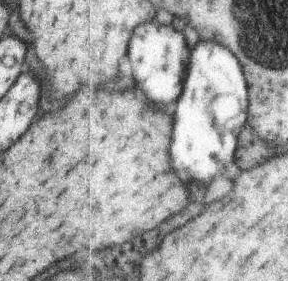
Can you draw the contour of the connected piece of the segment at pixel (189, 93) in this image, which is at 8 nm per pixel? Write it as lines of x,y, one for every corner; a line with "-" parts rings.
201,38
191,50
184,92
172,109
171,157
175,171
189,175
189,181
201,185
211,183
235,155
241,129
248,123
251,93
244,65
230,47

